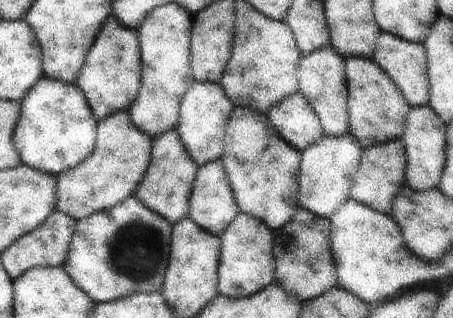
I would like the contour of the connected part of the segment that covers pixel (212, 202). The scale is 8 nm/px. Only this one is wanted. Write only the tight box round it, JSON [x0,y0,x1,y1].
[190,163,238,235]

